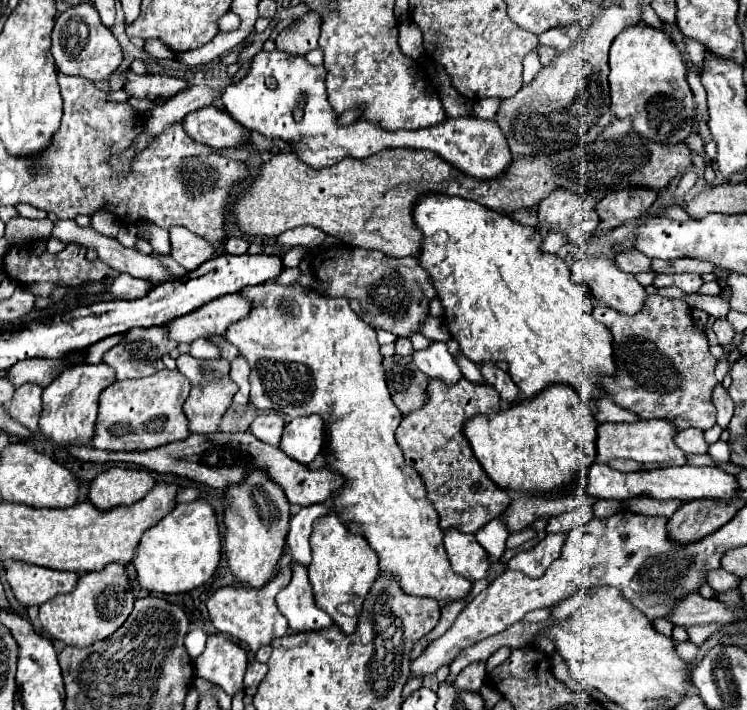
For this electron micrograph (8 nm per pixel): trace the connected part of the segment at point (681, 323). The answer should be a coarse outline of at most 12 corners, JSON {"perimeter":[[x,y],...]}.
{"perimeter":[[649,295],[613,335],[613,403],[715,425],[717,361],[687,303]]}

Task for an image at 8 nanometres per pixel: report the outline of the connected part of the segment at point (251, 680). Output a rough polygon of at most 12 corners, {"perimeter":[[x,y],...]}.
{"perimeter":[[249,663],[245,687],[257,687],[267,675],[265,663]]}

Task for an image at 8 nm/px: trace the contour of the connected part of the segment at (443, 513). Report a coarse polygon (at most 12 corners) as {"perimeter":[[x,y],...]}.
{"perimeter":[[427,379],[397,445],[443,529],[477,533],[501,515],[495,485],[461,433],[501,409],[487,383]]}

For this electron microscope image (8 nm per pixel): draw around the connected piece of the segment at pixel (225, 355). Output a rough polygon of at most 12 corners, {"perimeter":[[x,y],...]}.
{"perimeter":[[211,335],[209,339],[219,345],[221,359],[229,363],[237,359],[239,351],[225,335]]}

